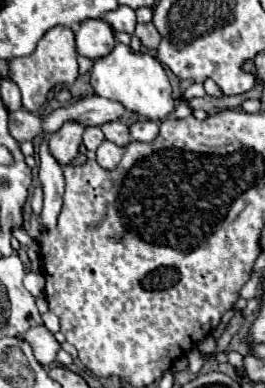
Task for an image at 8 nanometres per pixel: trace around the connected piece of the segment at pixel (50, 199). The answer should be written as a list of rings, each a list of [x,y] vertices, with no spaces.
[[[43,141],[39,147],[39,161],[39,181],[43,187],[41,227],[43,231],[51,231],[63,205],[63,171],[61,165],[57,165],[57,159],[49,153],[47,141]]]

